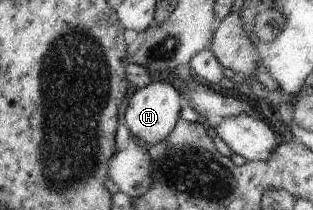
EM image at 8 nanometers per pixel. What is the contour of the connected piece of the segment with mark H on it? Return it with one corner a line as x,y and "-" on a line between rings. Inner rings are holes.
154,80
140,89
135,89
124,114
131,136
146,144
157,144
165,140
176,129
176,122
179,122
180,100
182,100
180,90
176,90
172,84
164,80

